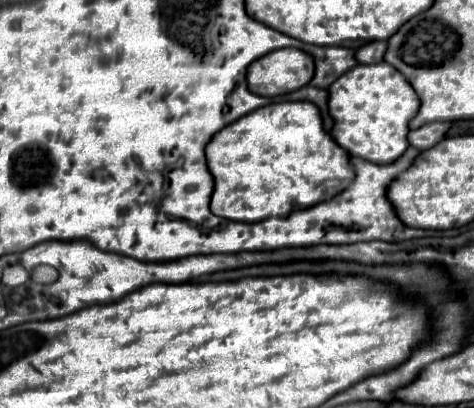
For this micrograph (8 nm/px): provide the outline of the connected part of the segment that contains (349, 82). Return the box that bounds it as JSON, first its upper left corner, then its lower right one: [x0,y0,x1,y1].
[327,63,419,163]

